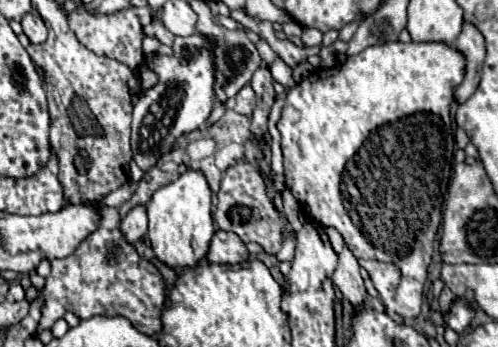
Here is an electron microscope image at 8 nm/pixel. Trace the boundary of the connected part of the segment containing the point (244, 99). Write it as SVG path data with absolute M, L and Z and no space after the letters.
M246 84L238 94L236 94L236 104L234 104L234 110L238 112L238 114L244 114L244 116L252 116L252 110L254 110L254 106L256 106L256 102L254 102L254 90L252 90L252 86L250 84Z

